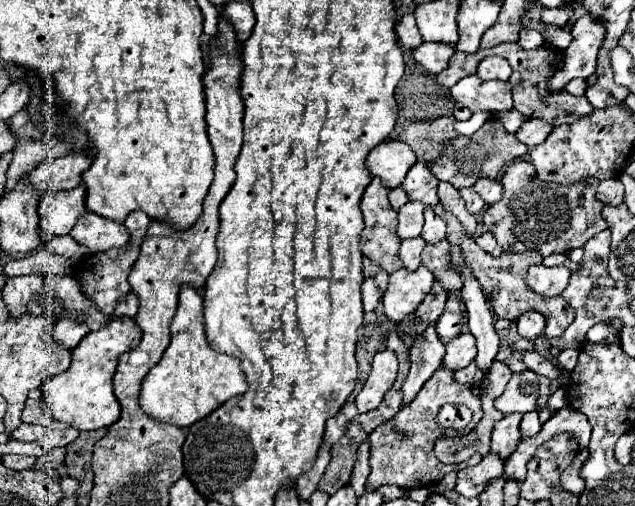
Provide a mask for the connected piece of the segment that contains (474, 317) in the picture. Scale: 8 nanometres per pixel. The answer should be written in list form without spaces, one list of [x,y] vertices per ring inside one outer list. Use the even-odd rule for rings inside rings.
[[[452,247],[450,253],[452,253],[452,263],[458,267],[458,271],[464,277],[462,301],[464,301],[466,311],[468,311],[470,333],[476,337],[476,347],[478,347],[476,365],[482,371],[482,375],[486,377],[490,365],[494,363],[498,347],[500,347],[500,339],[498,339],[498,333],[494,329],[494,315],[492,315],[490,305],[488,305],[488,301],[480,289],[480,283],[476,281],[472,271],[466,267],[466,263],[460,255],[460,249]]]

